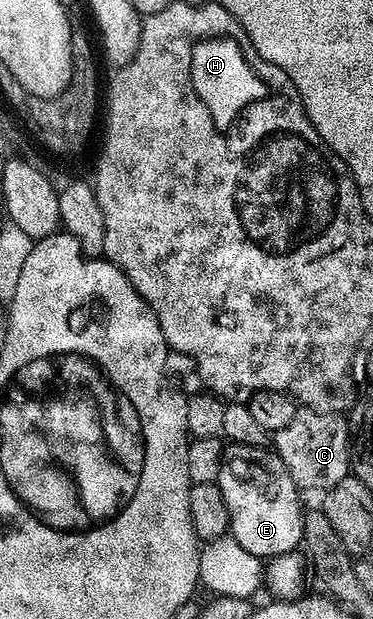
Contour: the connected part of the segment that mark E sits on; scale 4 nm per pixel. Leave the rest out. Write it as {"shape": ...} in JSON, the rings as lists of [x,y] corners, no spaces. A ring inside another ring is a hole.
{"shape":[[[227,445],[222,451],[220,476],[216,485],[224,496],[224,504],[228,504],[229,537],[234,538],[236,544],[244,548],[244,552],[263,560],[271,560],[295,553],[303,545],[302,529],[305,526],[304,507],[302,508],[303,495],[292,480],[292,476],[288,476],[288,468],[284,468],[284,460],[280,460],[280,456],[274,453],[273,449]]]}

